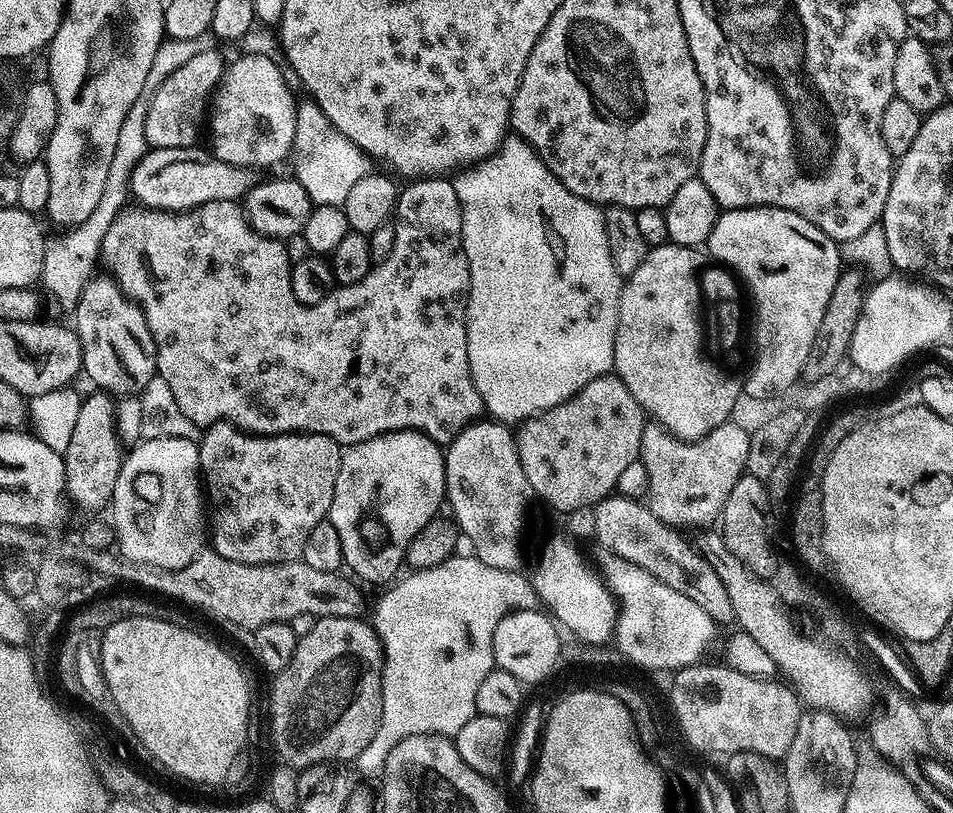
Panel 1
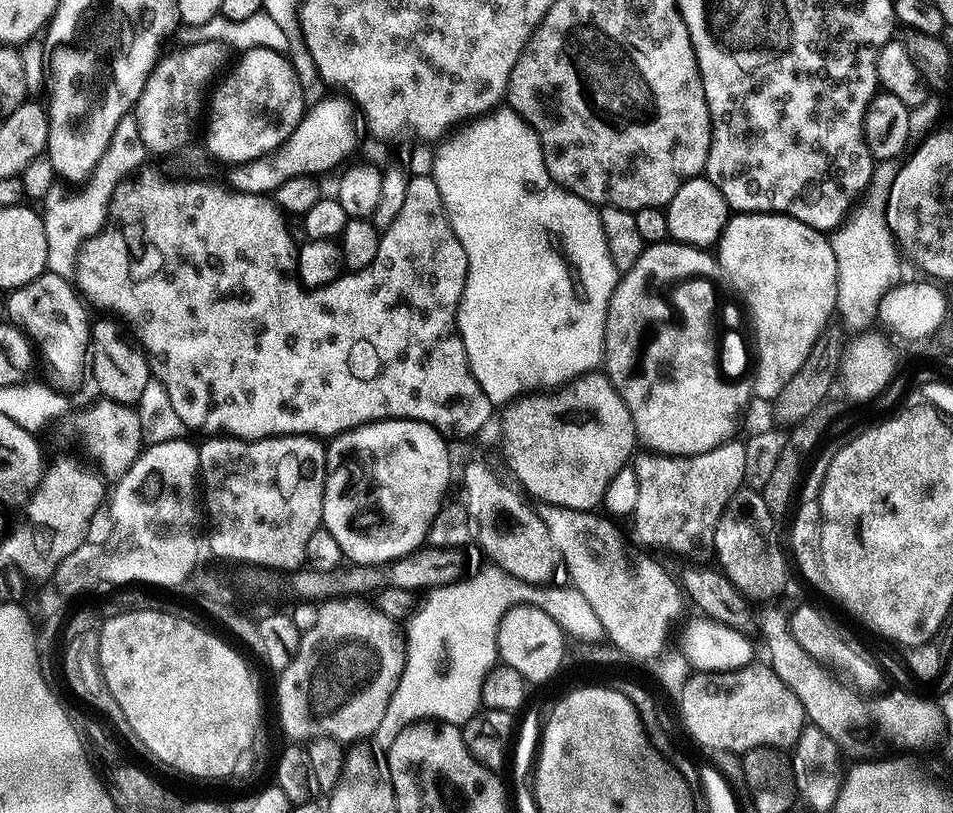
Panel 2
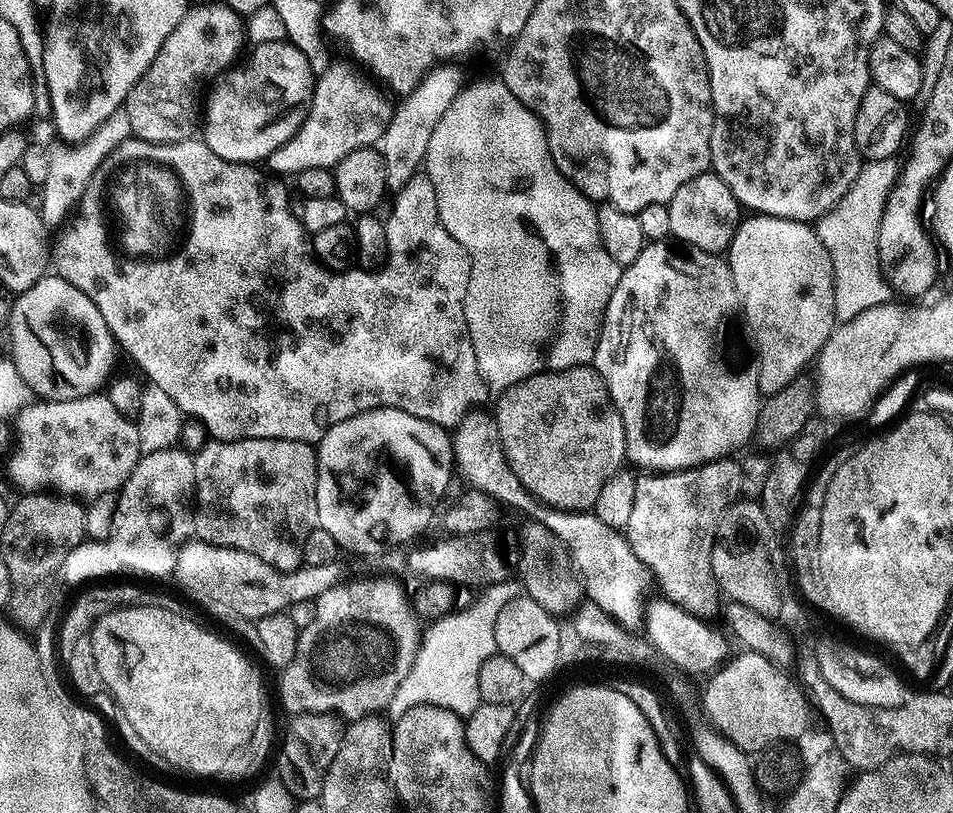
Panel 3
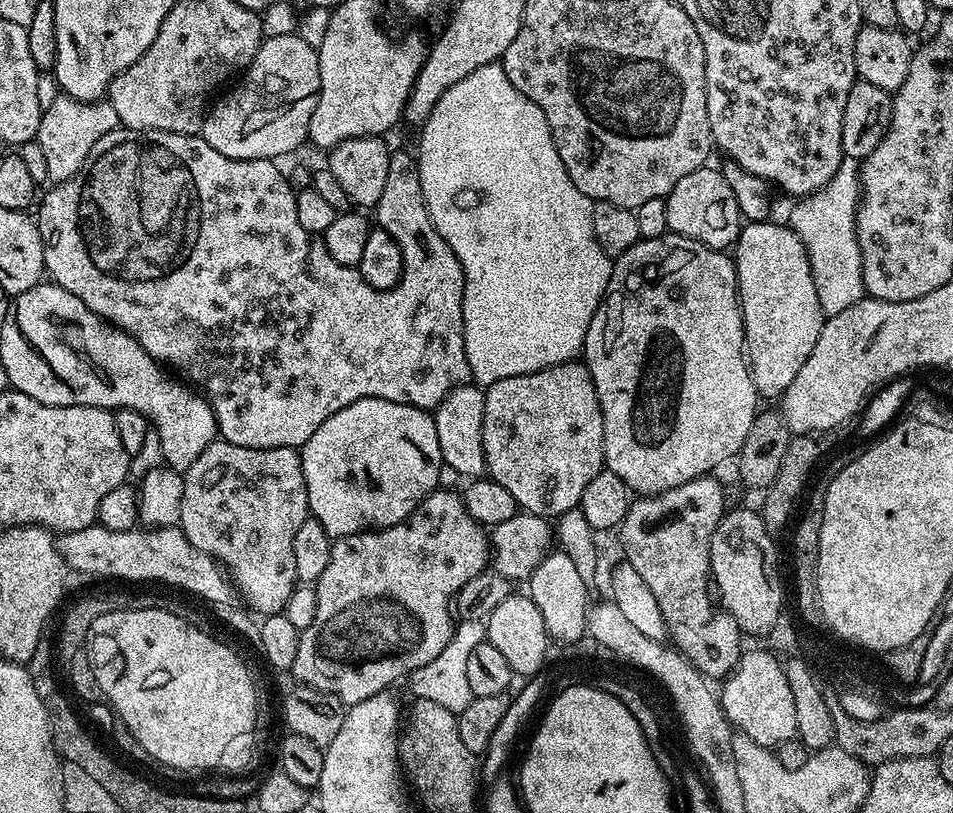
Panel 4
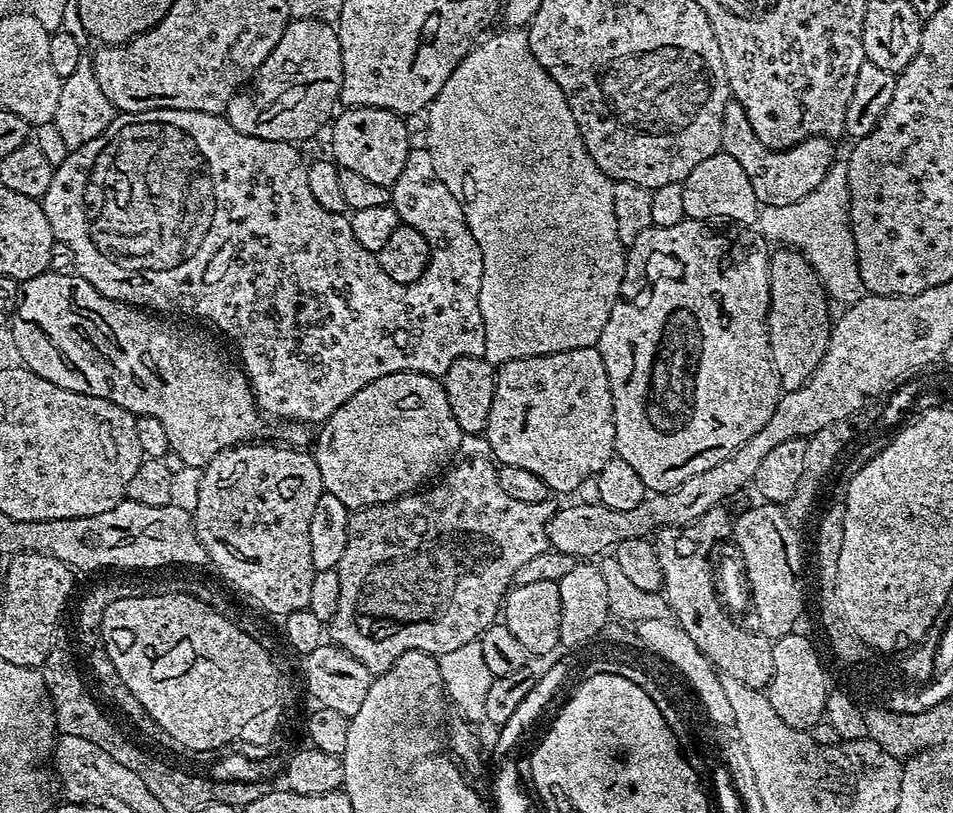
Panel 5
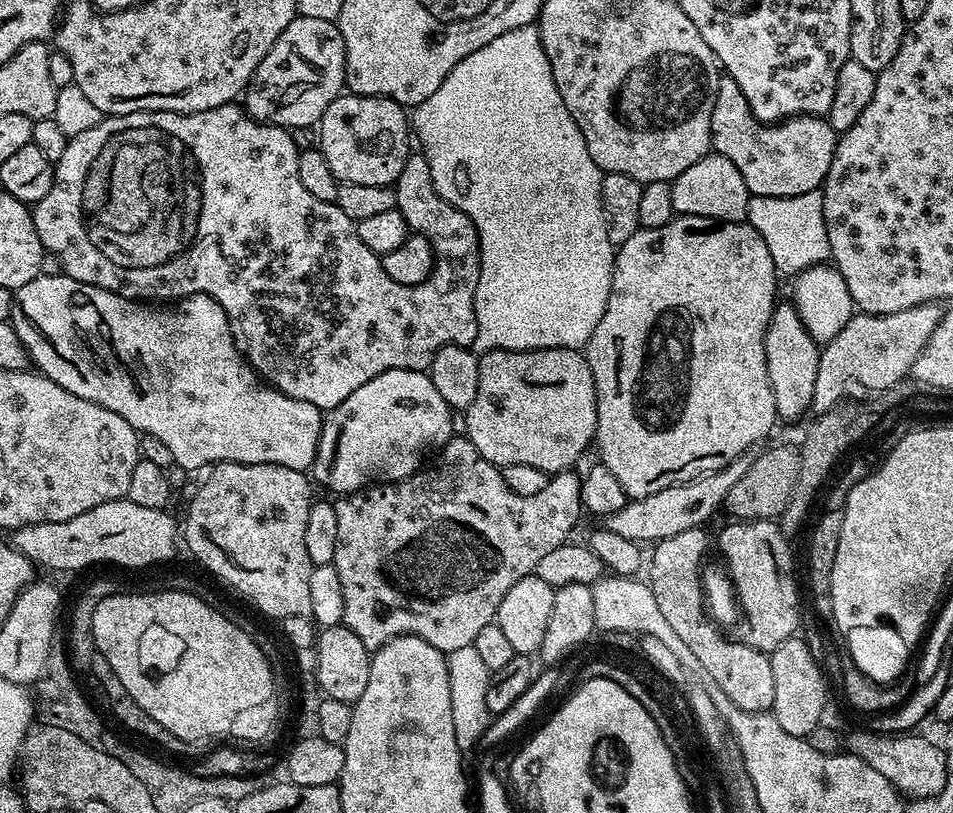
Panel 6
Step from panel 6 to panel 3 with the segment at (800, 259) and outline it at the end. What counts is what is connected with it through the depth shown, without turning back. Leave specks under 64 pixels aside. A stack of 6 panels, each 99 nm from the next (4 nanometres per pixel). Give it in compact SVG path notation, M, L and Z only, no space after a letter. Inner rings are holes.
M893 158L864 160L858 170L858 178L842 194L842 198L825 216L815 221L816 236L830 254L834 278L834 310L837 321L854 318L870 306L889 303L893 299L892 287L884 280L880 269L878 230L882 226L882 214L896 177L899 165Z

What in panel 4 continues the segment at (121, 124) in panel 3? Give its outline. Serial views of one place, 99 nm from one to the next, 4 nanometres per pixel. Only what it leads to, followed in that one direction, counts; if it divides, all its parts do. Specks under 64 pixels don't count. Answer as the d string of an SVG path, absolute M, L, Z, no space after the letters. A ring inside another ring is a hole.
M59 94L52 106L43 111L36 139L46 155L49 179L53 183L60 183L72 177L84 165L98 138L120 125L120 116L111 101L84 101Z

